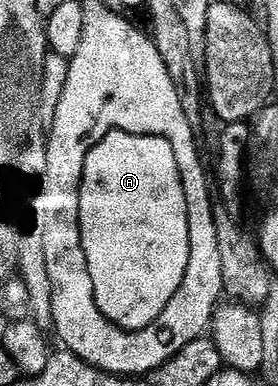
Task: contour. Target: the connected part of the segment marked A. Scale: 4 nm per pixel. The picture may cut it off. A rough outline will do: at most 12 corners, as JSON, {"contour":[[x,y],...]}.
{"contour":[[121,126],[81,162],[93,307],[140,336],[193,258],[173,140]]}

